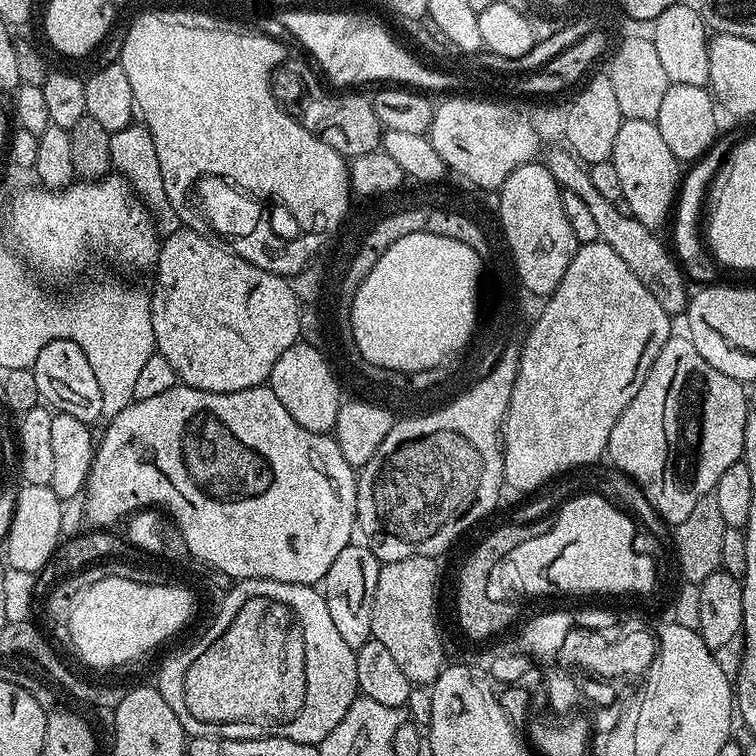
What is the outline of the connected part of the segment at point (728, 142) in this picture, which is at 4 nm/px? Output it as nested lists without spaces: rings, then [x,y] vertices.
[[[732,130],[726,134],[721,133],[715,143],[703,153],[700,159],[689,167],[691,169],[685,171],[681,179],[681,185],[677,191],[677,201],[674,205],[674,219],[672,222],[672,227],[674,226],[672,249],[681,264],[681,268],[685,272],[685,277],[689,281],[694,280],[698,282],[697,285],[700,286],[708,286],[715,283],[719,279],[718,271],[720,271],[719,265],[715,262],[715,257],[708,251],[702,237],[701,226],[704,214],[702,200],[704,198],[705,201],[711,183],[715,180],[717,172],[720,171],[725,157],[740,143],[741,139],[742,134],[739,134],[736,130]]]

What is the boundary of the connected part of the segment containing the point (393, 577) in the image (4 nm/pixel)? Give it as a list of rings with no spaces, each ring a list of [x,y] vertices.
[[[430,556],[398,558],[398,562],[383,562],[378,570],[378,586],[374,586],[374,610],[370,610],[370,630],[372,639],[382,642],[387,652],[396,659],[402,674],[413,686],[431,686],[446,667],[446,649],[437,643],[436,632],[432,624],[432,588],[442,576],[442,569]]]

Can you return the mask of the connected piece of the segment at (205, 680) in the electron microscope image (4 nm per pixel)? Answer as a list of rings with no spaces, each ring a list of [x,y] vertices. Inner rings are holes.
[[[241,580],[236,582],[232,589],[223,593],[220,609],[212,620],[212,625],[193,642],[189,648],[181,650],[177,656],[172,656],[160,668],[160,681],[158,687],[162,698],[178,714],[178,722],[182,722],[185,733],[189,737],[215,736],[218,740],[257,740],[263,736],[277,736],[278,738],[290,738],[290,742],[302,742],[303,744],[315,744],[319,746],[346,718],[346,710],[356,700],[358,695],[358,666],[356,654],[353,648],[346,646],[346,641],[338,634],[334,622],[330,618],[330,610],[326,610],[323,591],[317,590],[311,584],[291,584],[290,582],[278,582],[277,580]]]

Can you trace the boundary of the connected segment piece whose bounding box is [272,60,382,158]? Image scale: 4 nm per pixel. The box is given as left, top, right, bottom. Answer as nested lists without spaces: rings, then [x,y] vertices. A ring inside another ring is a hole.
[[[300,60],[277,63],[272,72],[272,93],[280,107],[289,112],[307,132],[326,142],[326,146],[338,150],[345,158],[377,151],[382,144],[382,129],[378,114],[374,114],[371,99],[367,95],[331,96],[330,93],[323,92],[316,81],[317,73],[313,65],[308,64],[303,64]]]

